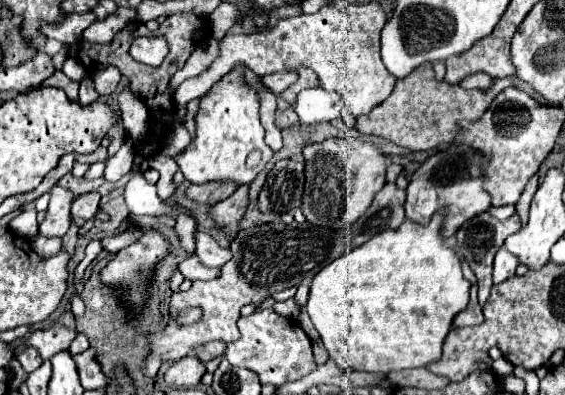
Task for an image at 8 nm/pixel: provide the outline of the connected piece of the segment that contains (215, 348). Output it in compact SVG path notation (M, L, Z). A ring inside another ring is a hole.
M211 341L211 343L207 343L207 345L201 345L201 347L193 349L193 353L195 353L197 357L201 357L203 363L207 363L207 361L219 357L219 355L225 355L225 347L227 347L227 343Z

